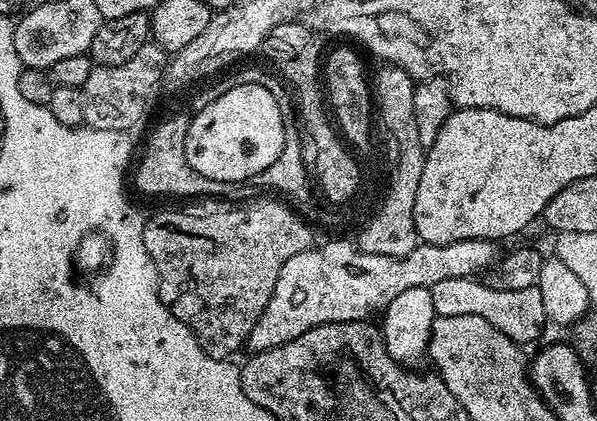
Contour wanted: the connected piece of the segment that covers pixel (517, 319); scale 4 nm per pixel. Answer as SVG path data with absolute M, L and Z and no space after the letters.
M457 277L449 280L445 285L446 314L485 317L485 321L489 321L493 329L505 333L505 337L520 345L533 342L542 333L543 326L548 326L549 320L537 286L529 289L497 289L491 286L490 282L478 283L479 281L475 277Z

